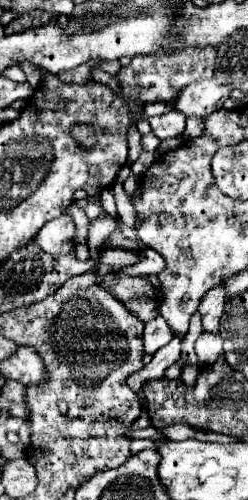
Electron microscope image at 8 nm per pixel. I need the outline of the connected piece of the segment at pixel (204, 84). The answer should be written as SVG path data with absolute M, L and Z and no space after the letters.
M199 80L189 84L179 98L175 100L175 110L181 114L207 118L211 112L223 108L223 102L229 98L231 88L223 88L215 80Z

